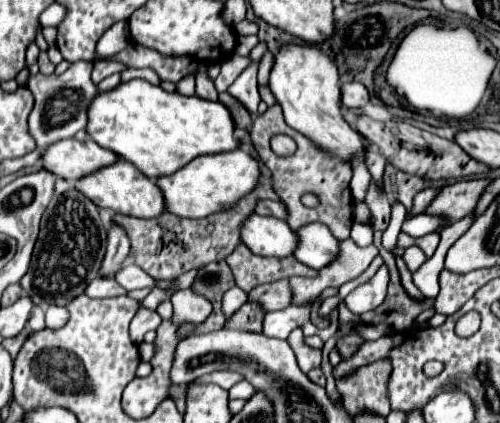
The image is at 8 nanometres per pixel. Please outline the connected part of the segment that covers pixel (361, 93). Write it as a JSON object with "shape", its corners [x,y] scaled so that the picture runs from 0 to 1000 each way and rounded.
{"shape":[[[694,196],[682,210],[682,239],[698,258],[722,258],[738,243],[738,215],[726,196]]]}

